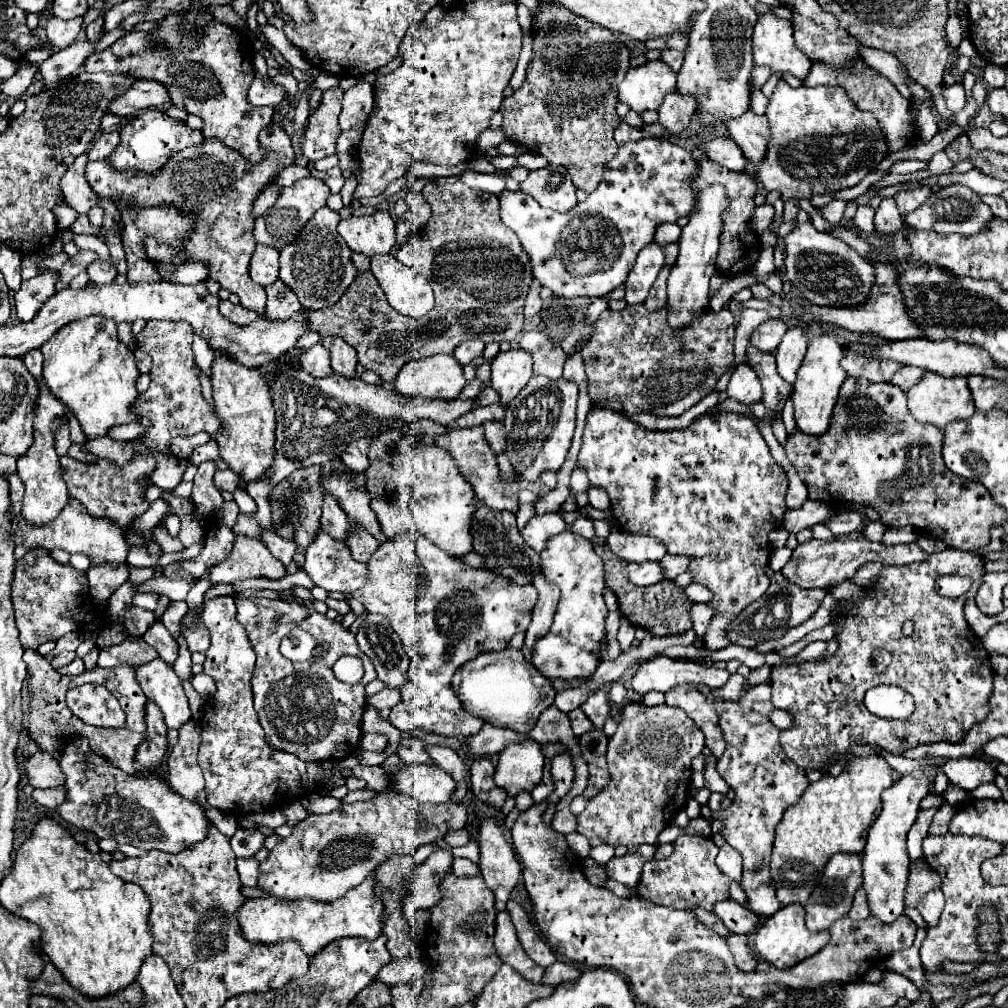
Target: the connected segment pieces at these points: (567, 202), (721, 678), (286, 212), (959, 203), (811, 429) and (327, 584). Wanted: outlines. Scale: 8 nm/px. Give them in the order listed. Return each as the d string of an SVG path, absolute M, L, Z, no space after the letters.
M560 165L530 171L528 179L520 183L520 191L532 195L542 207L560 213L566 213L576 205L576 187L570 173Z
M656 657L648 663L642 663L638 673L632 679L632 689L640 695L648 691L662 691L676 687L678 683L690 683L690 685L708 685L712 689L722 687L728 681L726 669L706 667L704 663L696 663L690 659L678 661L668 657Z
M304 177L300 181L296 181L292 187L284 189L284 193L280 195L280 199L276 201L276 205L266 213L264 219L256 219L256 227L254 227L254 237L258 243L264 245L272 245L276 249L282 249L286 243L290 243L300 229L308 223L308 219L326 205L326 199L330 197L330 189L326 183L322 183L316 177Z
M948 185L942 187L940 191L934 191L932 197L928 197L924 205L920 205L920 209L902 215L902 221L912 229L932 229L936 233L962 233L968 237L968 235L976 235L982 227L986 227L992 217L994 215L990 207L984 205L972 189L964 185Z
M818 335L810 341L806 357L796 373L796 381L794 381L794 389L792 389L794 421L798 425L798 431L814 435L814 437L820 437L828 431L840 385L846 379L846 371L840 367L840 357L844 357L844 349L834 337Z
M320 531L308 547L304 571L310 575L314 585L344 595L360 589L368 579L366 563L354 561L344 541L336 541L324 531Z

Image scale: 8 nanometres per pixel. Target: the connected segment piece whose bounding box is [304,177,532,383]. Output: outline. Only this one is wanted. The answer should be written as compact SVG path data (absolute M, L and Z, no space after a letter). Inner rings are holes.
M456 177L428 185L424 189L424 197L432 207L432 217L424 229L418 229L408 237L396 257L400 263L406 263L408 267L422 273L434 289L436 305L426 317L412 319L408 315L396 313L388 305L388 299L384 297L384 291L380 289L378 281L372 277L372 271L358 273L354 283L334 307L320 311L304 311L311 331L320 333L321 339L327 336L342 336L348 345L358 351L358 363L362 363L368 371L378 373L386 383L392 383L396 379L404 363L412 359L424 359L436 353L452 353L466 339L480 339L484 343L514 341L524 329L526 321L524 299L532 283L530 257L520 245L516 233L500 221L498 197L480 189L470 189Z

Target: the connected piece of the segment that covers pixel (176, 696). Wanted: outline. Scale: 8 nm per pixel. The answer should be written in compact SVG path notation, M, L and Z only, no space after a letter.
M154 659L136 667L136 679L146 699L160 707L168 729L180 729L190 719L188 699L172 665L162 659Z

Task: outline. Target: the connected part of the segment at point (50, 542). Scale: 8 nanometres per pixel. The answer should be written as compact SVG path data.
M14 473L8 477L10 483L10 499L12 499L12 527L14 527L14 543L16 543L16 551L14 557L20 559L24 557L26 551L34 549L34 547L42 547L42 549L54 549L54 547L62 547L68 553L84 553L90 557L92 565L100 565L100 563L110 563L110 565L120 565L126 561L128 555L128 543L124 539L124 533L118 525L112 525L112 521L106 521L106 517L94 517L84 509L84 505L80 505L80 501L76 499L68 499L68 505L60 511L60 517L56 517L54 523L42 525L42 527L32 527L28 523L24 523L22 517L22 481L20 477Z

